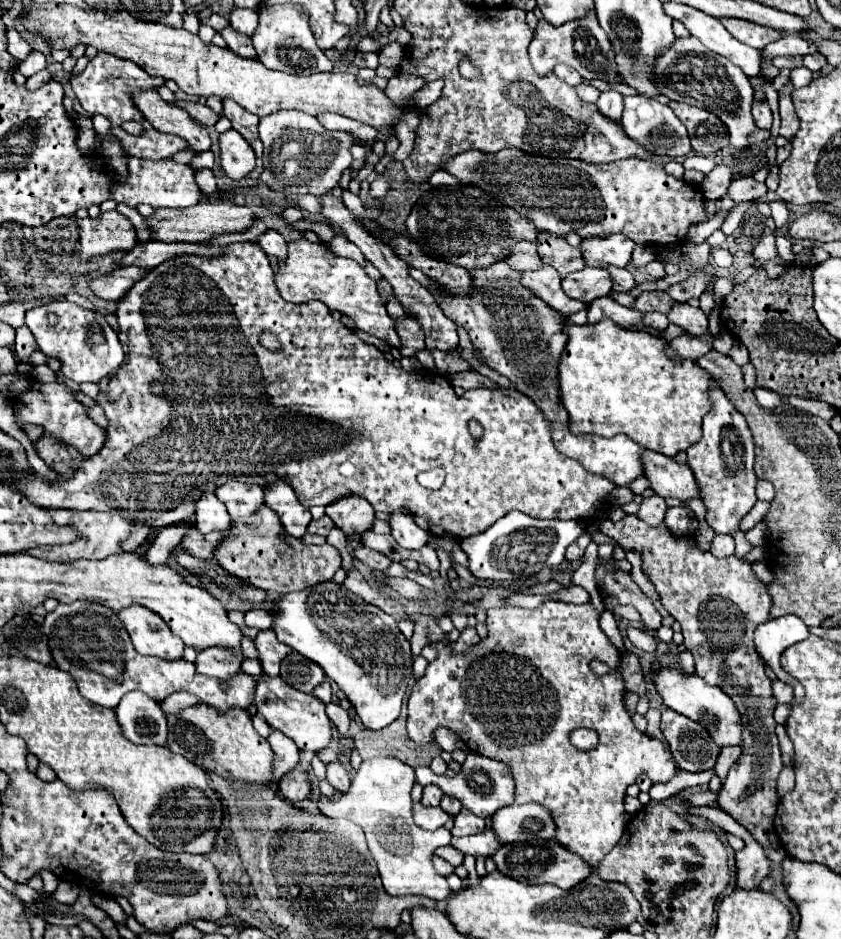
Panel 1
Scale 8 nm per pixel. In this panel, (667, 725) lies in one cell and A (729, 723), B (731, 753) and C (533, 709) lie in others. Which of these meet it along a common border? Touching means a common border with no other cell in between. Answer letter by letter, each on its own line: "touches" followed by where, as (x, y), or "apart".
A: touches (696, 722)
B: touches (717, 758)
C: touches (672, 755)

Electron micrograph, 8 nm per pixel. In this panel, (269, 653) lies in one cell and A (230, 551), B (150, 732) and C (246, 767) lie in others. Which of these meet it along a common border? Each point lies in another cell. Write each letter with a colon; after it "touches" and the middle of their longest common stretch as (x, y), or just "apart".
A: apart
B: apart
C: apart

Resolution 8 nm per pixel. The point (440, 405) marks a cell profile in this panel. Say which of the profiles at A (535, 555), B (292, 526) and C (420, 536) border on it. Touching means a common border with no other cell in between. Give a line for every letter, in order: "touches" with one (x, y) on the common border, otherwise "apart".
A: touches (528, 516)
B: touches (291, 487)
C: touches (405, 511)

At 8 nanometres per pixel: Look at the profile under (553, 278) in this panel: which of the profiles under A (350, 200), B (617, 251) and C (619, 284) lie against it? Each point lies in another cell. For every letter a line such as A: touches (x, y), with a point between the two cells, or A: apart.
A: apart
B: apart
C: apart

